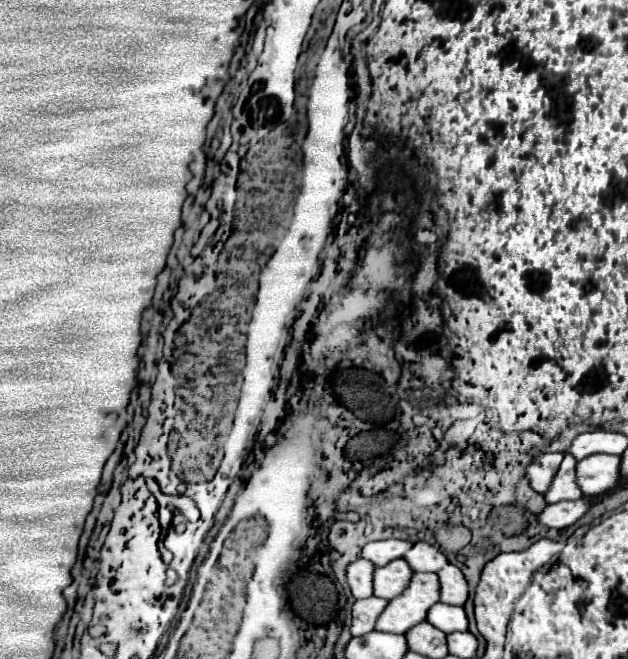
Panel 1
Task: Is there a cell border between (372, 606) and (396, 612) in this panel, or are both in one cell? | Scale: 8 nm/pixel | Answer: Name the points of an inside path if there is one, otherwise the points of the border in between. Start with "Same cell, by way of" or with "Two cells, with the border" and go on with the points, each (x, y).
Two cells, with the border (375, 630), (375, 623), (378, 622), (379, 615), (382, 614), (383, 609), (386, 609), (388, 600)

